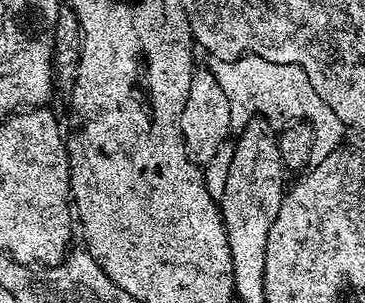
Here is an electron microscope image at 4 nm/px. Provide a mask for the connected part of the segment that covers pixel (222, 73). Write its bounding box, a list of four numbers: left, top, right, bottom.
[210,55,346,164]

